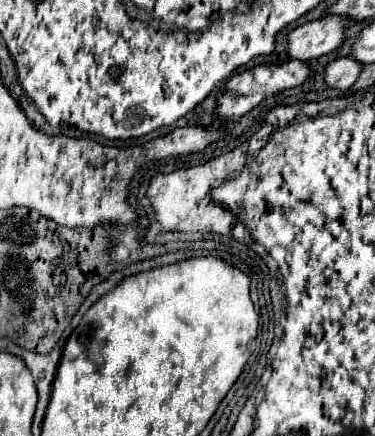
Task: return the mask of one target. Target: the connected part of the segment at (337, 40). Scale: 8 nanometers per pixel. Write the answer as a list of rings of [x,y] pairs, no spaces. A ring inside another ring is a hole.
[[[327,16],[321,20],[305,22],[287,34],[285,52],[293,60],[313,60],[323,54],[333,52],[343,44],[345,38],[345,18]]]

